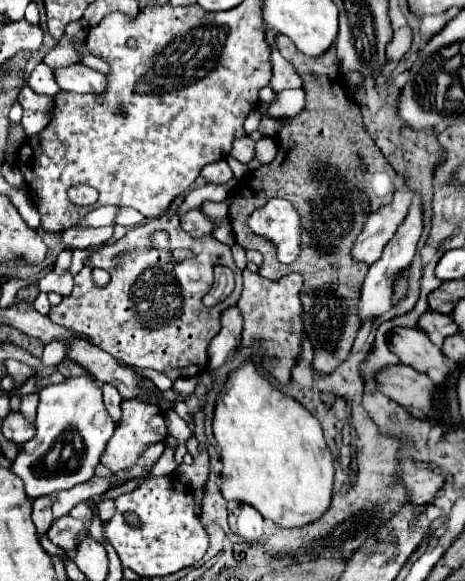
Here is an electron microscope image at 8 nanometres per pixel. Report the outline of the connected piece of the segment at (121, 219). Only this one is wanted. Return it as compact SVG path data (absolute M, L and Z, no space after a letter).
M120 207L118 213L116 213L116 223L118 225L124 225L124 227L136 227L144 221L144 215L142 213L136 213L134 209L126 209L126 207Z

